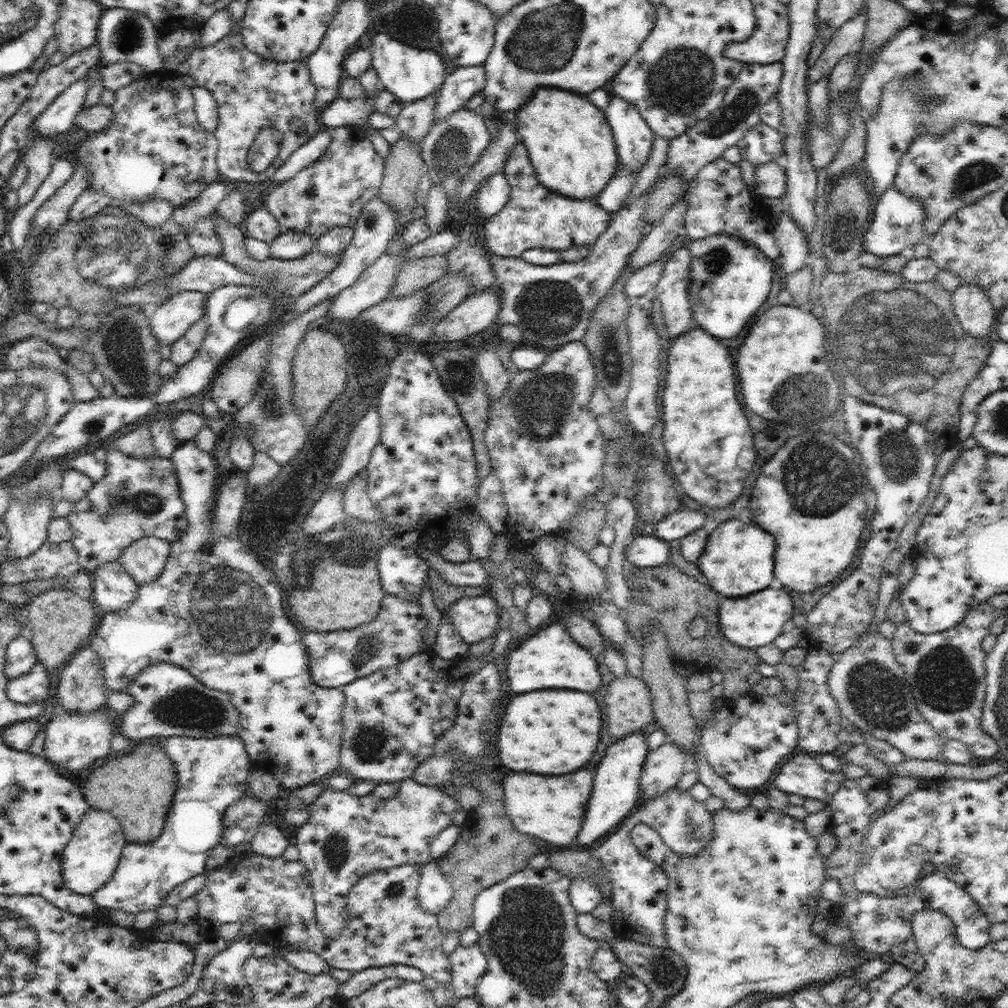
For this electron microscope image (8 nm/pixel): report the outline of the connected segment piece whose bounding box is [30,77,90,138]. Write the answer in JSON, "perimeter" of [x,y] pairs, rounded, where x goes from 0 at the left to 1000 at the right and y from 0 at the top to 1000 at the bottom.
{"perimeter":[[[81,76],[61,91],[52,103],[34,119],[31,135],[54,136],[72,125],[72,119],[81,109],[85,91],[89,87],[87,76]]]}

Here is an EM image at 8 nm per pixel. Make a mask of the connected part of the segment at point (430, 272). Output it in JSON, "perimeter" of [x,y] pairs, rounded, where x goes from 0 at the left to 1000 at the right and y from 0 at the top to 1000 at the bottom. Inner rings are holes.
{"perimeter":[[[443,252],[409,258],[401,256],[401,262],[397,262],[395,266],[391,287],[381,297],[399,296],[410,293],[414,288],[425,286],[442,272],[442,266],[444,266]]]}

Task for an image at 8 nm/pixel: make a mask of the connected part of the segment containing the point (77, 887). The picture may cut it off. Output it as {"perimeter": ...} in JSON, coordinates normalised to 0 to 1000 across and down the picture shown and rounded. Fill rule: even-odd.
{"perimeter":[[[89,804],[75,817],[71,831],[63,845],[61,863],[63,875],[75,887],[91,888],[99,883],[115,865],[122,841],[126,838],[119,815],[101,804]]]}

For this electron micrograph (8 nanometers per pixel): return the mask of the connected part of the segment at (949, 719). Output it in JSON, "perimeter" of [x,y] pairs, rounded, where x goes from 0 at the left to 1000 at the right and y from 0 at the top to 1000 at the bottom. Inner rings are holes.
{"perimeter":[[[976,596],[961,605],[948,622],[926,629],[914,629],[900,618],[892,619],[884,634],[888,655],[896,661],[911,705],[931,729],[958,737],[967,753],[984,752],[991,745],[988,734],[972,719],[978,691],[979,651],[974,636],[982,629],[986,604]]]}

